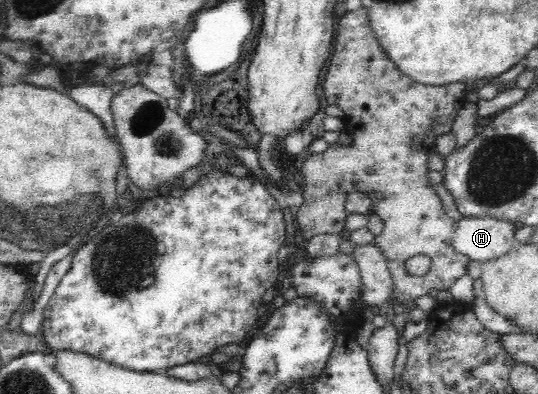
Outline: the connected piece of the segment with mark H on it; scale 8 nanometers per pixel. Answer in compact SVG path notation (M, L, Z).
M462 218L456 222L453 248L480 263L508 254L516 246L516 227L498 218Z

